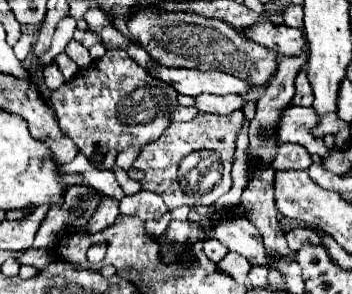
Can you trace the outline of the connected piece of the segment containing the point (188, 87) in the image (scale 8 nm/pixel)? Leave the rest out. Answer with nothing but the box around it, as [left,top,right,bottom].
[146,65,248,95]

